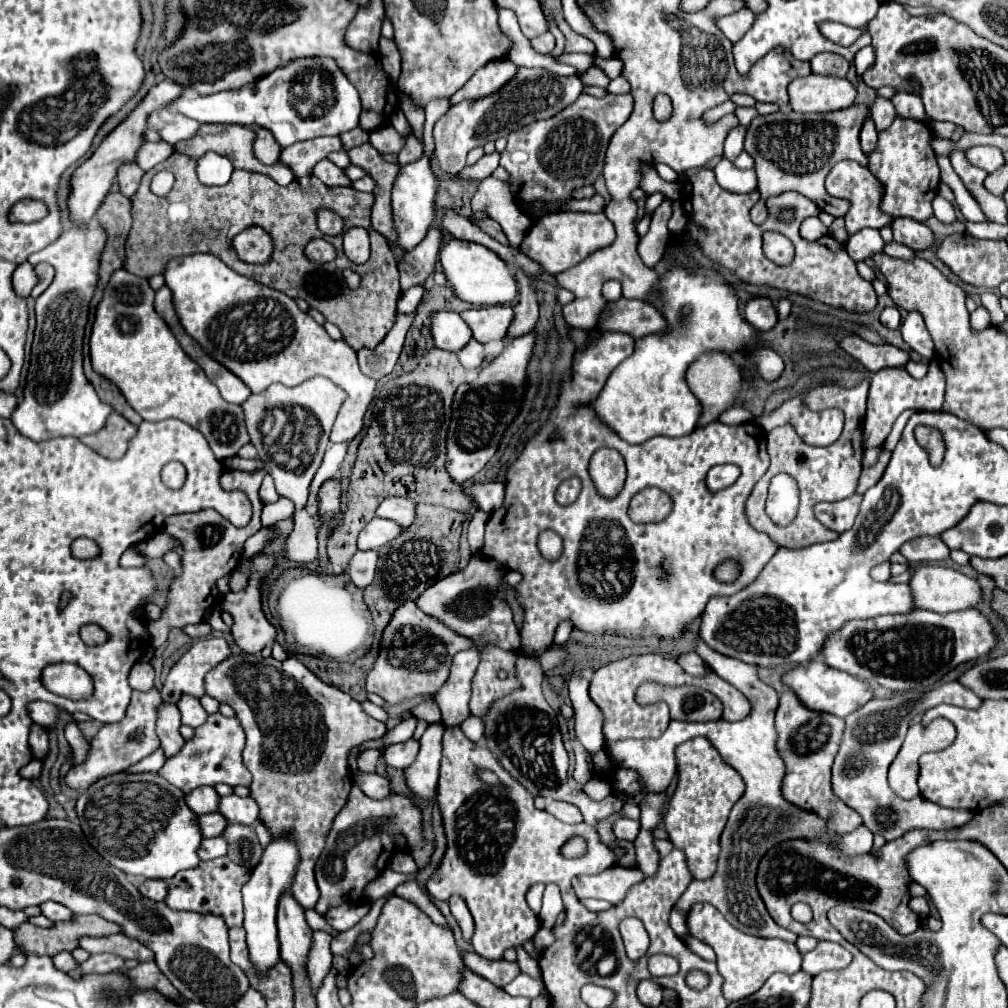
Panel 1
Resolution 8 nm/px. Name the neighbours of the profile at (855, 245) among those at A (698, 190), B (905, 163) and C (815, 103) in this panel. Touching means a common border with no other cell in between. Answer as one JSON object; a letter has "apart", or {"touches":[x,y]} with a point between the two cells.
{"A":{"touches":[848,254]},"B":"apart","C":"apart"}

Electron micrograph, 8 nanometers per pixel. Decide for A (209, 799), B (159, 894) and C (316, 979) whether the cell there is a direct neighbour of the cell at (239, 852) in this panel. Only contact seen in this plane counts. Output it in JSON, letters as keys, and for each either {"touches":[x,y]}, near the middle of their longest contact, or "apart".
{"A":"apart","B":"apart","C":"apart"}

